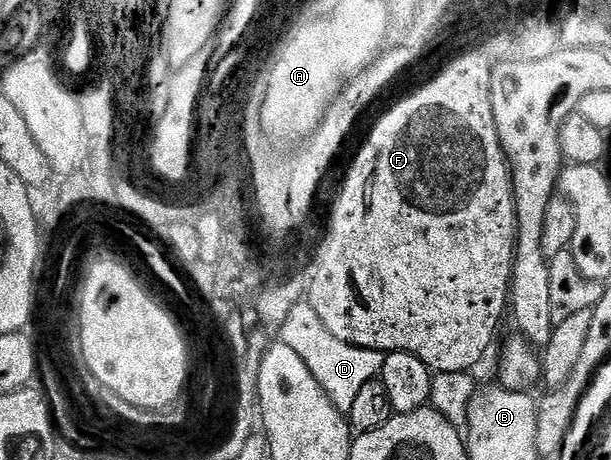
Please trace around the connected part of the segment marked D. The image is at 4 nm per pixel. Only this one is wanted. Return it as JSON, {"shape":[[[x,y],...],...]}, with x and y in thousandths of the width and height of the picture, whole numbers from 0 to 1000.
{"shape":[[[491,659],[473,678],[473,689],[466,693],[460,717],[460,741],[476,761],[486,763],[493,780],[499,780],[499,798],[512,807],[512,824],[519,824],[532,859],[538,859],[540,872],[563,902],[573,900],[591,841],[615,826],[627,809],[628,770],[619,767],[614,759],[584,754],[552,737],[552,728],[545,728],[538,711],[525,702],[519,676],[512,676],[506,659]]]}

